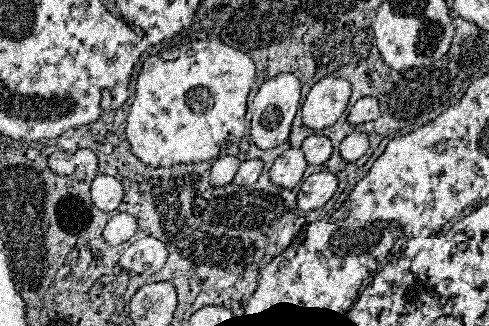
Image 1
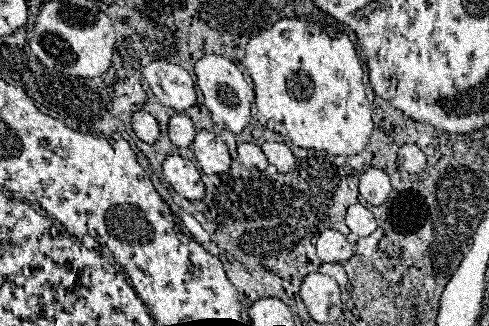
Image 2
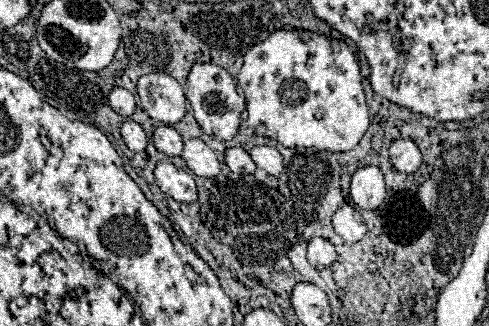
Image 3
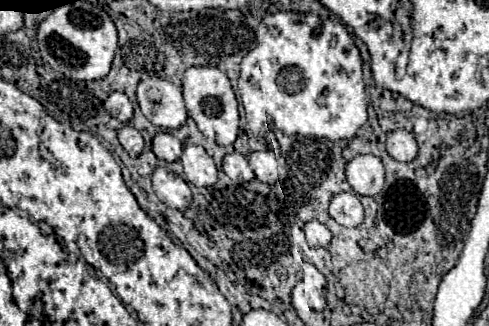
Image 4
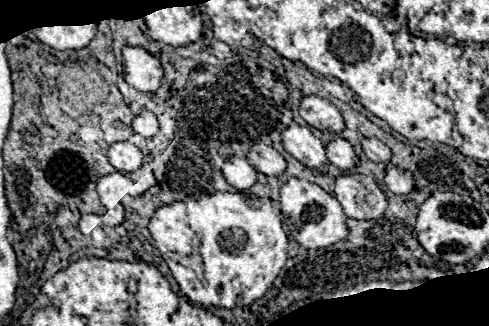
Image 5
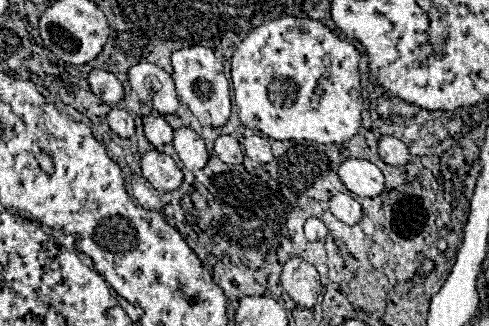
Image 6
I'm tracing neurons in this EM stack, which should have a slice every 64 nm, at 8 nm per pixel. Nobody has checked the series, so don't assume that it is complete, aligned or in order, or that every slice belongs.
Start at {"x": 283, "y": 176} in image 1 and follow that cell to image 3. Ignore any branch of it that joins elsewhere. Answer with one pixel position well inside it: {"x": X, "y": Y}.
{"x": 200, "y": 158}

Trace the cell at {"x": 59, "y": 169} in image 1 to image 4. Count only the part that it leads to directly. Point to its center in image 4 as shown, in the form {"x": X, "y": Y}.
{"x": 403, "y": 146}

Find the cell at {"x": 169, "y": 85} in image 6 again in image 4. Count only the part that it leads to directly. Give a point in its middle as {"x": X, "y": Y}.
{"x": 160, "y": 101}

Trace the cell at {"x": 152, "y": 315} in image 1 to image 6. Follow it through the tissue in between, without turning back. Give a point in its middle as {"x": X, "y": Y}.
{"x": 300, "y": 280}

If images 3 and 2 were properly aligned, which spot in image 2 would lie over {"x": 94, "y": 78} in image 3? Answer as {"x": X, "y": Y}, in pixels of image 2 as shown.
{"x": 90, "y": 85}

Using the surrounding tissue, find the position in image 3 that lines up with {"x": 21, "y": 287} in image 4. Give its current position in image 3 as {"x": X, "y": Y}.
{"x": 24, "y": 278}

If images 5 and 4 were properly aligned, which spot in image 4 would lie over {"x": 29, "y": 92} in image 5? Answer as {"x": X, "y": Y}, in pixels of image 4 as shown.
{"x": 416, "y": 296}

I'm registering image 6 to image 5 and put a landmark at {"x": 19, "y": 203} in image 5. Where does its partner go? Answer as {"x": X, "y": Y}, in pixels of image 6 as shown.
{"x": 466, "y": 200}

